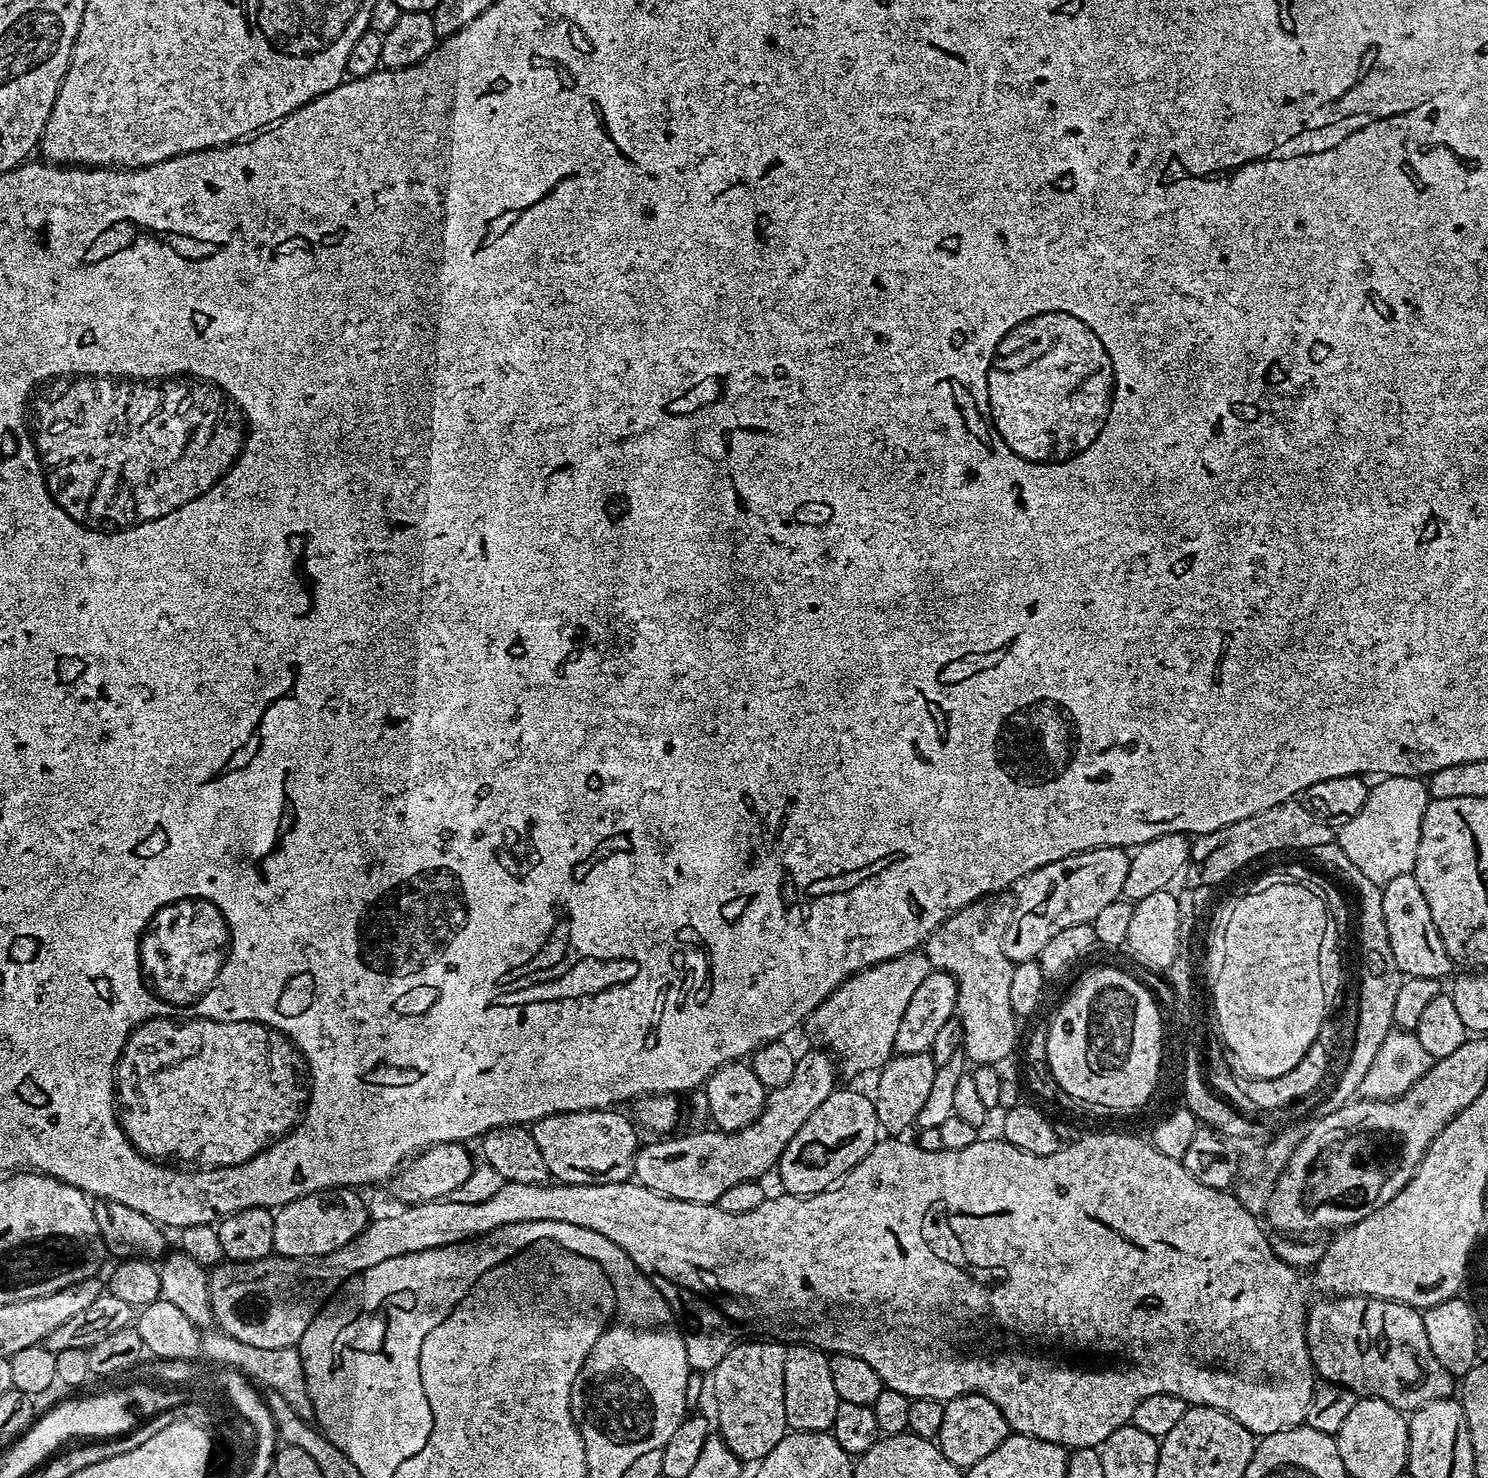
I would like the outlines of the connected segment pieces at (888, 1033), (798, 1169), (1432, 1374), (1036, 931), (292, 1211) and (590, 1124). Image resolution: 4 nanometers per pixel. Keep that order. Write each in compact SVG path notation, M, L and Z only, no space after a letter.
M917 950L915 952L906 952L901 956L894 957L892 960L883 960L881 964L875 964L869 968L861 968L860 971L855 972L851 978L842 981L841 984L837 986L814 1011L812 1011L810 1024L813 1024L813 1026L816 1027L816 1032L820 1035L821 1042L829 1044L829 1046L824 1046L827 1046L830 1049L831 1055L838 1061L839 1071L843 1073L843 1075L845 1072L848 1076L856 1076L859 1072L868 1072L871 1068L876 1070L888 1063L894 1052L894 1038L898 1035L898 1026L902 1022L902 1014L906 1014L906 1006L910 1002L910 994L914 994L914 990L918 990L918 986L922 983L923 979L926 978L926 974L930 971L933 971L933 967L930 961L926 958L924 951Z
M832 1092L830 1098L806 1118L802 1130L790 1138L786 1150L782 1150L778 1165L780 1184L784 1187L781 1189L790 1196L813 1196L833 1187L866 1158L880 1131L876 1102L869 1093L867 1096L864 1092Z
M1337 1296L1320 1298L1309 1307L1304 1333L1308 1339L1308 1353L1315 1375L1321 1380L1354 1390L1357 1397L1381 1400L1394 1406L1399 1412L1411 1414L1426 1406L1426 1402L1446 1400L1453 1395L1454 1377L1434 1358L1430 1341L1426 1339L1424 1317L1409 1304L1393 1300L1379 1300L1373 1296Z
M1091 848L1085 852L1070 854L1058 862L1050 862L1024 877L1014 892L1015 959L1017 961L1037 959L1042 946L1046 946L1046 942L1050 942L1050 938L1054 938L1054 934L1066 930L1066 926L1091 924L1094 918L1098 918L1098 913L1105 906L1110 906L1110 902L1121 899L1126 886L1126 870L1129 859L1129 853L1123 848Z
M355 1187L343 1190L310 1192L286 1202L274 1212L274 1252L295 1260L308 1260L330 1254L341 1248L368 1226L370 1213Z
M591 1108L559 1112L531 1125L534 1142L546 1162L549 1177L562 1184L605 1184L632 1180L632 1167L638 1147L637 1125L616 1111L620 1110Z

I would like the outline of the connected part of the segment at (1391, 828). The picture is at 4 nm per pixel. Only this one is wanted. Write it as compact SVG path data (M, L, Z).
M1385 776L1379 781L1381 784L1371 789L1366 806L1358 810L1349 820L1343 821L1338 828L1338 843L1342 850L1346 850L1346 858L1370 878L1370 882L1386 885L1394 878L1407 872L1412 873L1418 858L1418 838L1422 830L1422 818L1428 809L1428 785L1418 776Z

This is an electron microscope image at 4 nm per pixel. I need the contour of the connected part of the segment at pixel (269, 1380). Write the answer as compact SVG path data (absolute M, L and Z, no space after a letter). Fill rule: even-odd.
M211 1328L201 1333L201 1355L212 1362L220 1362L219 1365L236 1368L259 1385L266 1385L269 1391L282 1394L303 1421L311 1423L315 1419L313 1403L310 1402L309 1391L306 1390L305 1370L302 1369L302 1360L297 1347L263 1349L250 1346L249 1343L238 1342L218 1328Z

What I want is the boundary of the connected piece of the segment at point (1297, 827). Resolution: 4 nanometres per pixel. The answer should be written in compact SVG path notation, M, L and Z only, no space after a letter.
M1293 798L1278 805L1276 809L1262 810L1250 818L1242 818L1242 822L1227 824L1222 830L1195 837L1192 852L1188 855L1187 883L1212 888L1223 880L1230 879L1239 868L1246 867L1251 860L1256 860L1267 852L1280 852L1283 848L1314 850L1318 846L1333 843L1333 840L1333 825L1324 817L1311 812L1307 804Z

